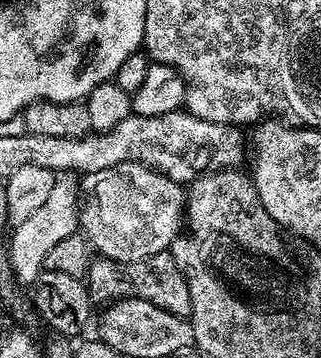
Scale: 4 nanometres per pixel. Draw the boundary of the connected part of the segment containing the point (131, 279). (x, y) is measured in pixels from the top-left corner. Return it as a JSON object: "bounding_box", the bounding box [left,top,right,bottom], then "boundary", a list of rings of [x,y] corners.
{"bounding_box":[88,251,192,317],"boundary":[[[169,251],[146,257],[143,261],[91,260],[88,288],[95,302],[109,303],[120,297],[139,297],[148,299],[148,303],[156,303],[156,307],[177,317],[190,316],[192,295],[188,295],[188,283]]]}

